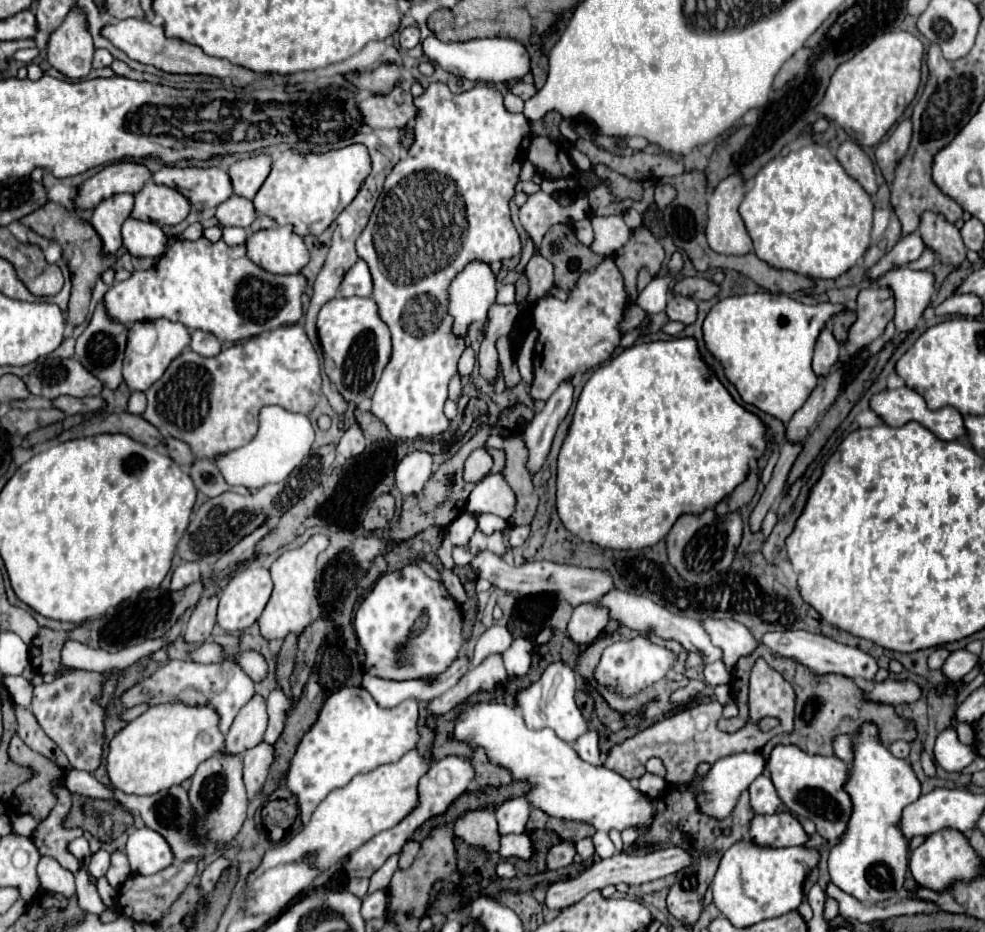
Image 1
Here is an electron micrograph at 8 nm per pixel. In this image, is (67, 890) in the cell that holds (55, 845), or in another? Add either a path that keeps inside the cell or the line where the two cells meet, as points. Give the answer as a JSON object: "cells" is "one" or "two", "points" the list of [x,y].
{"cells":"two","points":[[42,855],[56,858],[63,868],[74,873]]}

